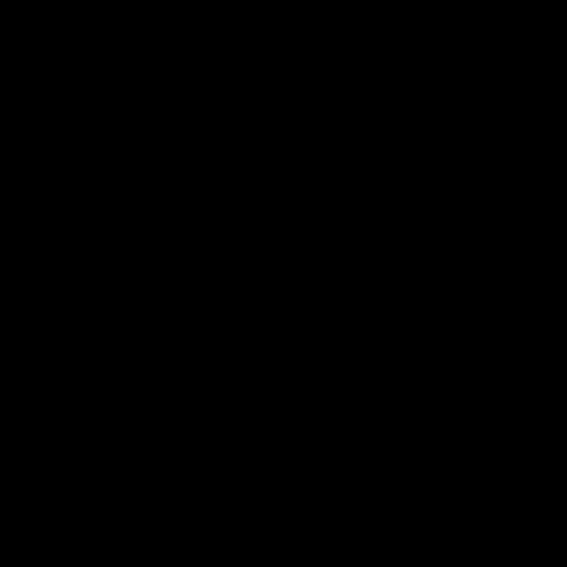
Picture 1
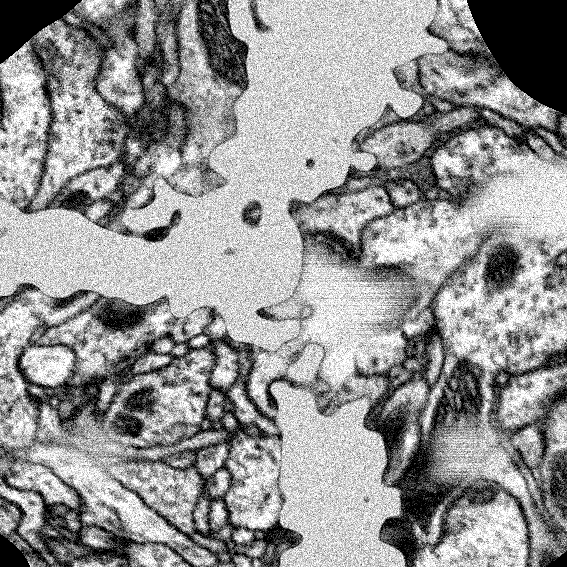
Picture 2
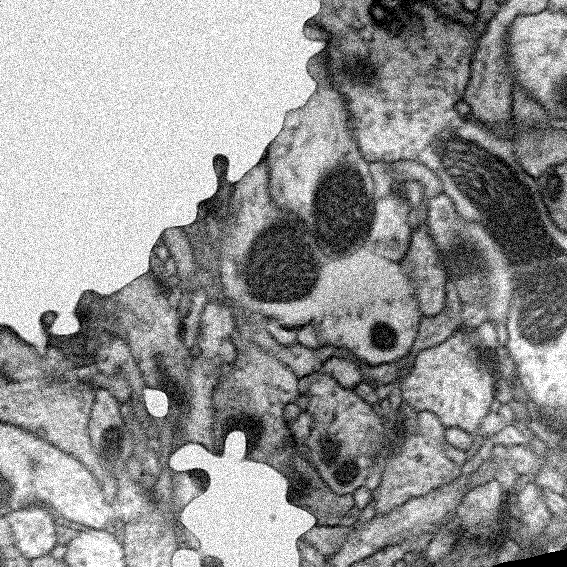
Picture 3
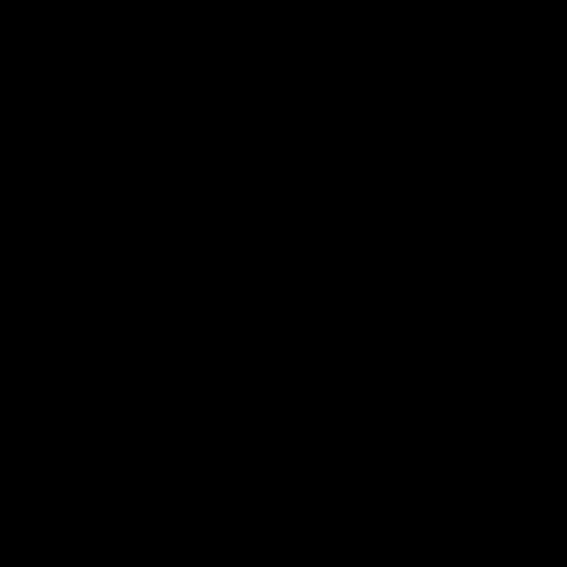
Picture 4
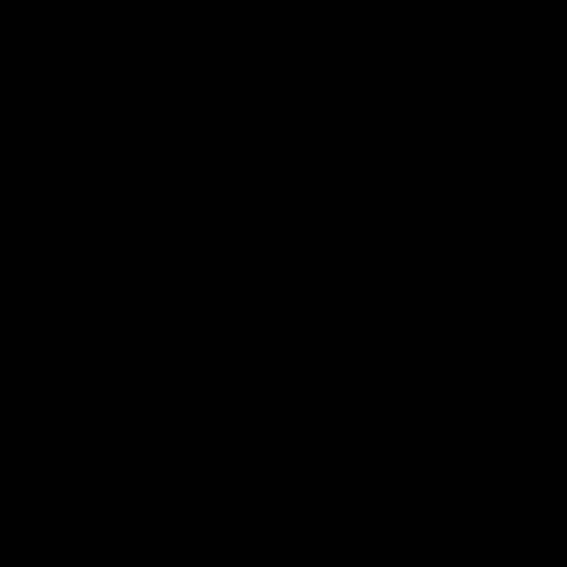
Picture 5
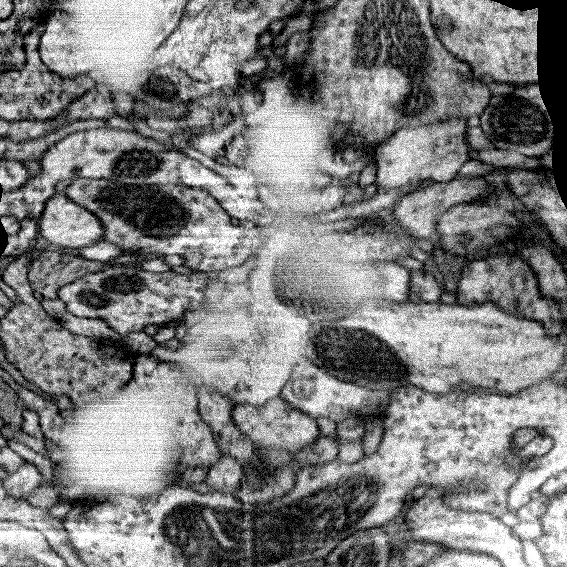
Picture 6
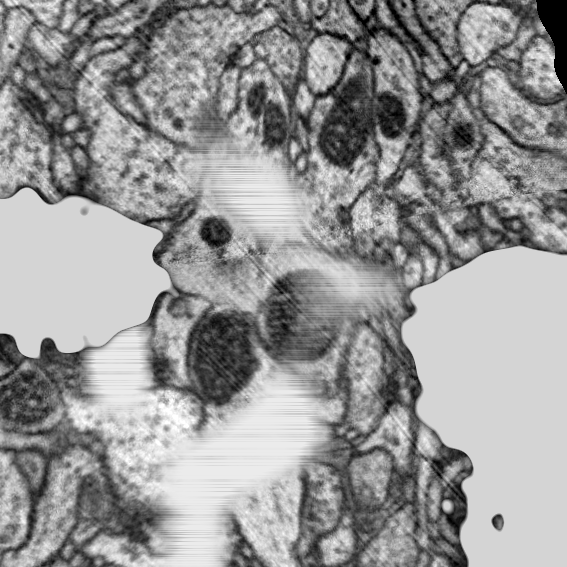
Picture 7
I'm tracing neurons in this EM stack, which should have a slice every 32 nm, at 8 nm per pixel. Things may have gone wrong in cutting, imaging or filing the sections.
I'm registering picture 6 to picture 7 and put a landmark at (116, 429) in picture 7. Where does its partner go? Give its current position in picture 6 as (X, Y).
(411, 471)

